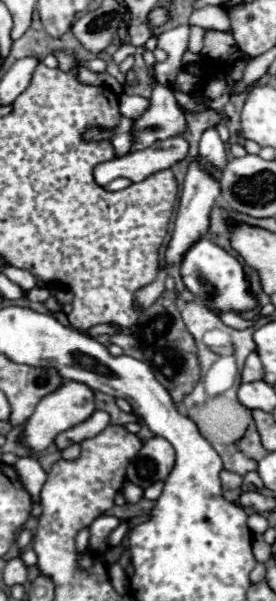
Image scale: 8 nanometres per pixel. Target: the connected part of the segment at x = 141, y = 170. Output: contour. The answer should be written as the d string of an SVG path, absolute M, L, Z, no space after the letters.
M180 136L168 138L166 142L154 142L152 146L130 152L126 156L118 156L108 162L100 162L94 170L96 184L106 186L114 178L128 178L132 182L140 182L154 172L170 168L178 160L182 160L188 152L188 142Z

